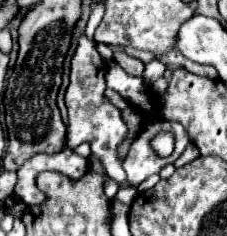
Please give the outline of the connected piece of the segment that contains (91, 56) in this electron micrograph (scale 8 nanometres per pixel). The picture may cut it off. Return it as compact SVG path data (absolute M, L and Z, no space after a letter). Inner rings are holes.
M81 36L79 46L75 50L75 56L71 60L71 82L67 88L67 134L65 134L65 148L77 148L81 142L89 142L92 154L99 158L107 176L115 180L117 184L123 184L127 180L125 170L121 166L121 160L117 156L117 146L127 134L127 126L121 118L121 112L105 98L105 72L107 66L101 60L101 56L95 50L95 42Z

